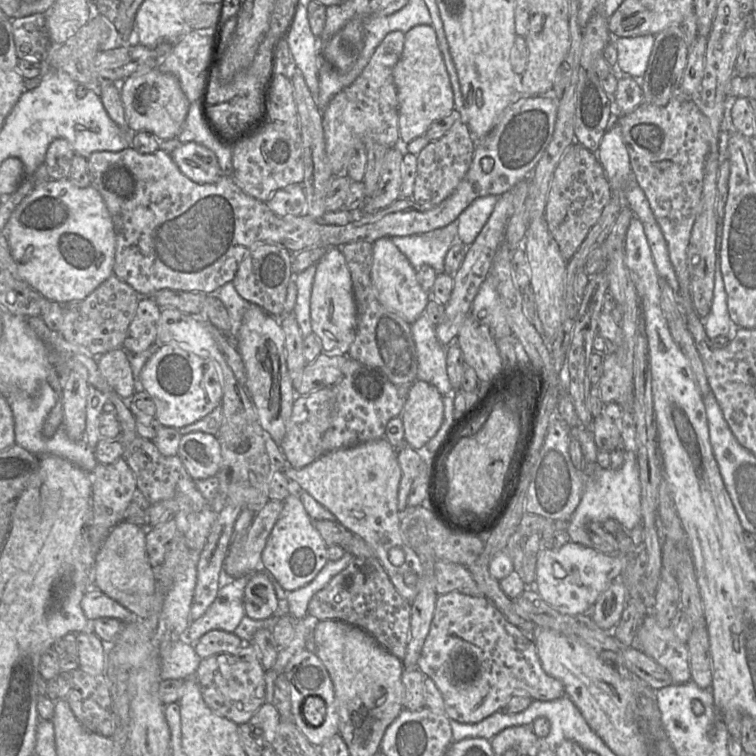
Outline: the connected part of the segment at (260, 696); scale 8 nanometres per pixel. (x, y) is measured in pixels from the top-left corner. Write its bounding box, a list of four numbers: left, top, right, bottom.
[194,643,266,725]

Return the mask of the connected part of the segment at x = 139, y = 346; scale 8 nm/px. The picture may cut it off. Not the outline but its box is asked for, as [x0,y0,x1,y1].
[123,296,161,355]

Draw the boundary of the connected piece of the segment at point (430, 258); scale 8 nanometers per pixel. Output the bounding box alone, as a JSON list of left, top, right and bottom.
[389,218,458,273]

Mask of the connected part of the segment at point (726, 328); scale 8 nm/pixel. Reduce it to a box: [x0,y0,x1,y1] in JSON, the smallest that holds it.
[703,277,738,340]

